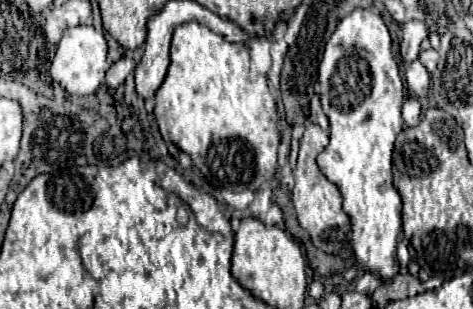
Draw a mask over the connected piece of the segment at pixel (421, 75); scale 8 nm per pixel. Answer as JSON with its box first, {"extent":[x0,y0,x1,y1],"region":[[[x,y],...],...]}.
{"extent":[406,59,430,99],"region":[[[418,59],[412,61],[406,69],[406,85],[412,95],[416,95],[418,99],[426,99],[430,89],[430,73]]]}

